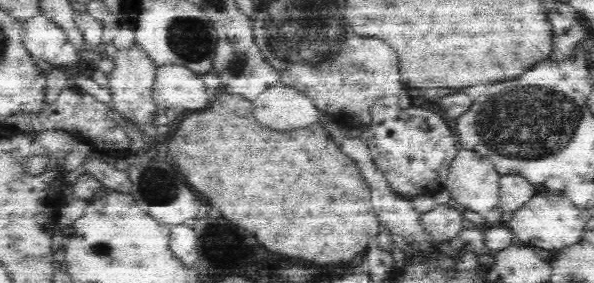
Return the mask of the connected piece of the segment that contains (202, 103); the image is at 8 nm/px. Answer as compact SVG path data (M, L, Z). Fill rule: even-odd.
M183 65L158 66L151 92L154 103L168 109L204 109L211 101L201 74Z

